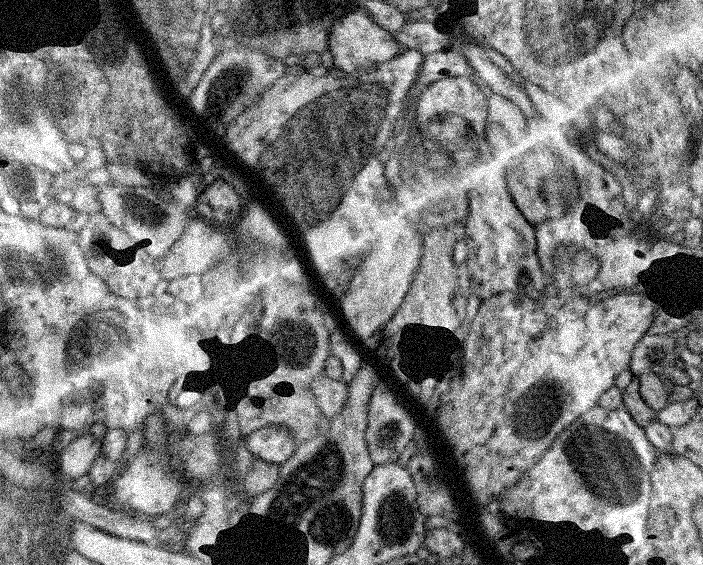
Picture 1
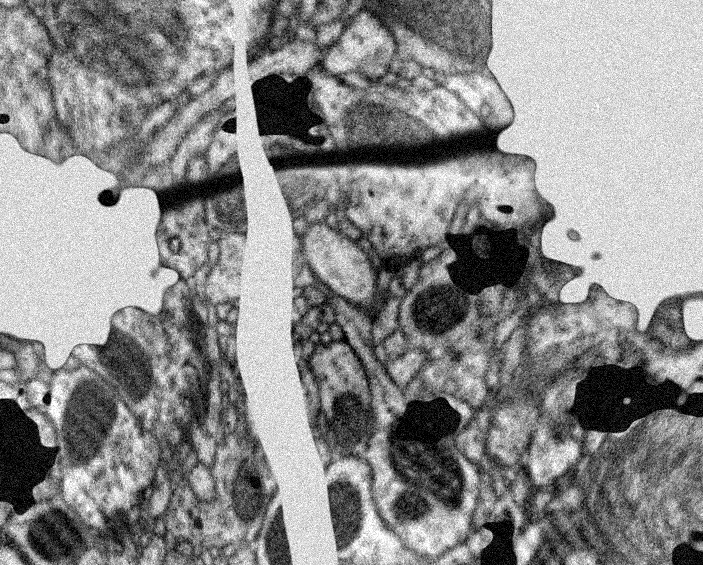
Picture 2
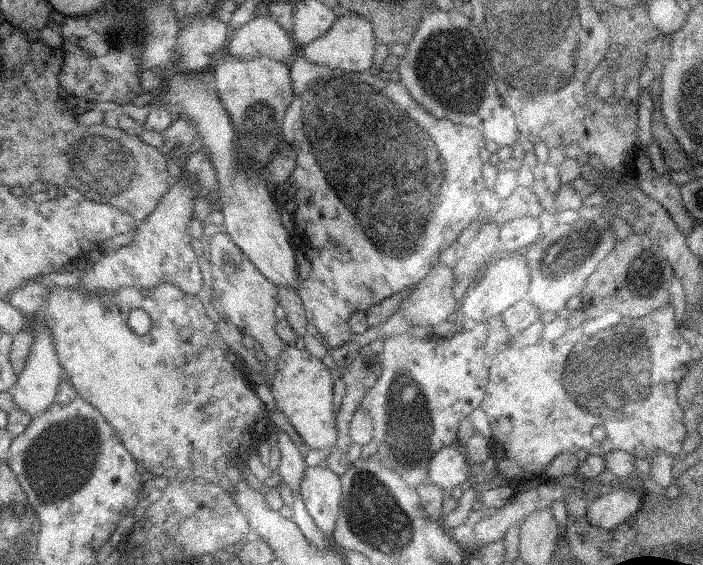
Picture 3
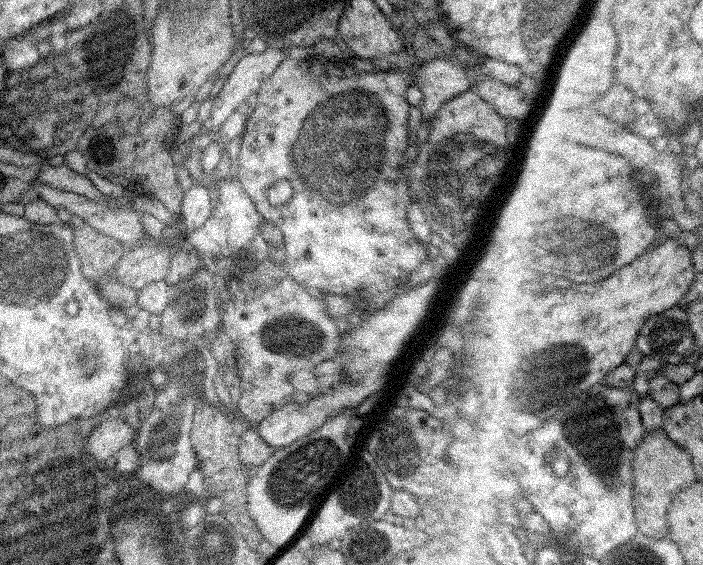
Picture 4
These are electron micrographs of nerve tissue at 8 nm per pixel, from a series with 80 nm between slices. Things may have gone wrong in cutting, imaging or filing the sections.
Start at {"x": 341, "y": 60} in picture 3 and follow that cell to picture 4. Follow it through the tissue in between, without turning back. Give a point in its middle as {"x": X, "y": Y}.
{"x": 365, "y": 31}

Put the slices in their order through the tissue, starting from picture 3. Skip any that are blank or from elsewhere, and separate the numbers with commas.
3, 1, 2, 4

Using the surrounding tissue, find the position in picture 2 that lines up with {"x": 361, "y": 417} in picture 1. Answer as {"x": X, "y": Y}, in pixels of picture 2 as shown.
{"x": 368, "y": 397}

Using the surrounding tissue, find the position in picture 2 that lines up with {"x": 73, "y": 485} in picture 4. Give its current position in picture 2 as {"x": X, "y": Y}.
{"x": 625, "y": 469}

